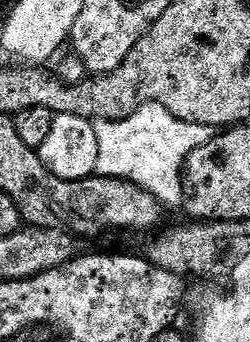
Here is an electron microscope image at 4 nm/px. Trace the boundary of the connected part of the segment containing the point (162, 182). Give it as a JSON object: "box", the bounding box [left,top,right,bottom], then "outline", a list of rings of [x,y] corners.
{"box":[93,104,212,209],"outline":[[[159,104],[140,106],[136,114],[123,120],[95,120],[93,125],[98,147],[97,175],[132,182],[148,190],[167,209],[183,207],[182,167],[192,150],[209,142],[212,130],[208,126],[184,122]]]}

